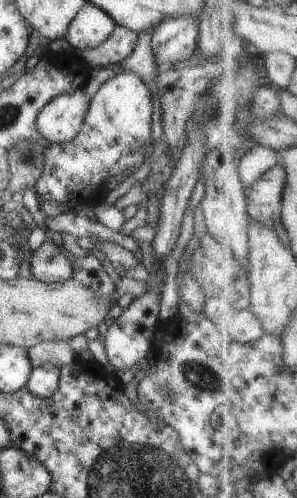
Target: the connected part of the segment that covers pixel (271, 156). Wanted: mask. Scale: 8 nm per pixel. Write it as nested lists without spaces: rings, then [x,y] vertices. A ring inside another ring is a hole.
[[[257,145],[244,152],[240,169],[247,190],[250,190],[251,185],[257,184],[264,174],[281,164],[278,154],[278,151],[265,145]]]

